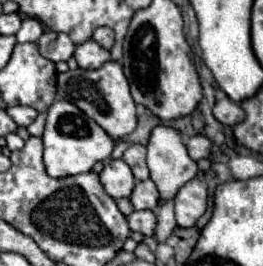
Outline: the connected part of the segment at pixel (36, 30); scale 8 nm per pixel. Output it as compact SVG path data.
M26 17L22 21L22 27L20 31L16 33L16 41L18 43L28 43L28 41L38 41L40 35L44 33L44 27L38 19L32 19L32 17Z

